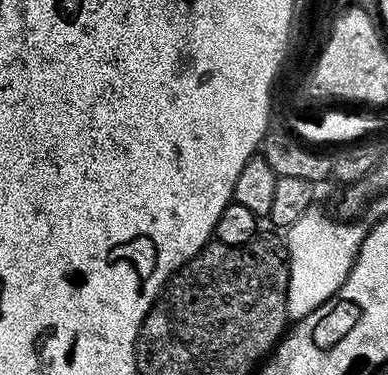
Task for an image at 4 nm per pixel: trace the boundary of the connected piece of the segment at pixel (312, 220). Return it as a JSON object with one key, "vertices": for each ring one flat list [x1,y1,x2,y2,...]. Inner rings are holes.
{"vertices":[[313,206,293,226,286,229,285,243,287,246,287,262,289,264,289,290,287,291,287,314,292,321,304,320,317,306,321,306,329,298,341,290,345,278,351,273,355,264,355,256,364,236,367,235,368,225,348,222,334,215,326,216]]}

